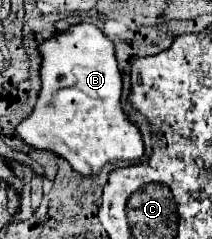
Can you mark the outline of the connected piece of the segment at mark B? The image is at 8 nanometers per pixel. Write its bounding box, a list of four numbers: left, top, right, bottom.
[17,23,145,175]

